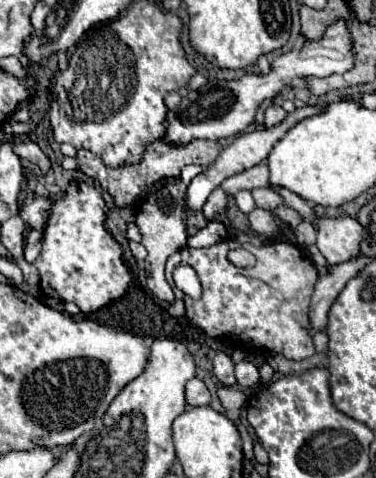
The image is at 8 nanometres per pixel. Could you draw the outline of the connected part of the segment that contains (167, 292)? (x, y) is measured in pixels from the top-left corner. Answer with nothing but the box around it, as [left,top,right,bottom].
[135,180,187,302]

